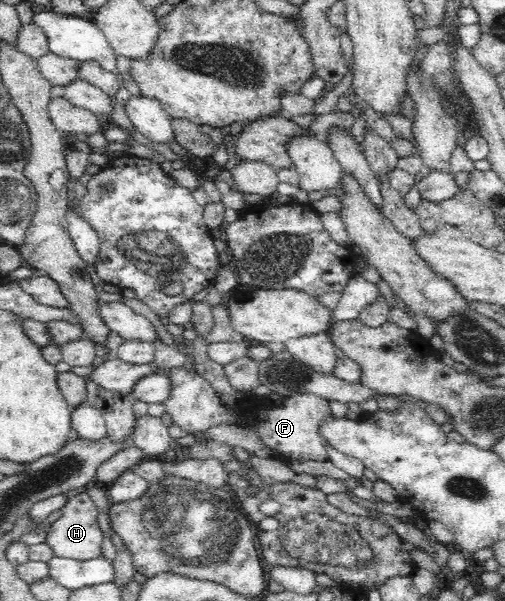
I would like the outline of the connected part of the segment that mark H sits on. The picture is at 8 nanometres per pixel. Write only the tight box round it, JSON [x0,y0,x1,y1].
[45,492,102,561]

